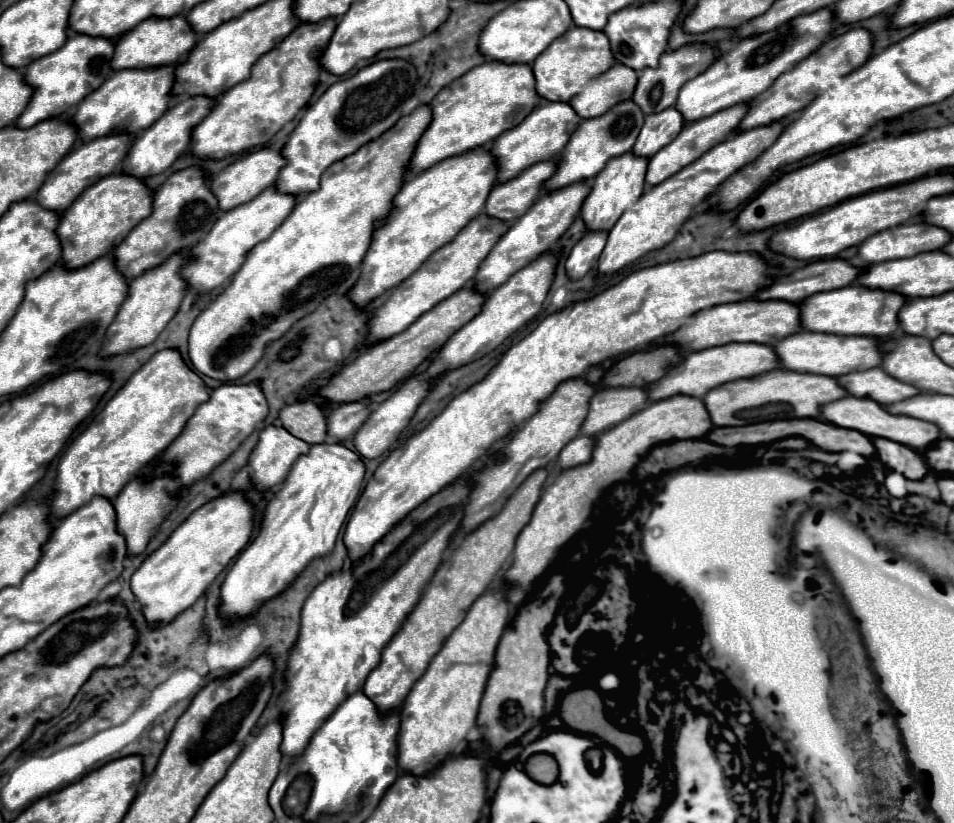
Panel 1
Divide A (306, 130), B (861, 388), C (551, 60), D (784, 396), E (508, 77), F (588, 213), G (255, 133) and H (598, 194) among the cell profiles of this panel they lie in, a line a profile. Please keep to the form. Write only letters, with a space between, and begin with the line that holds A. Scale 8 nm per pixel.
A
B
C
D
E
F H
G

